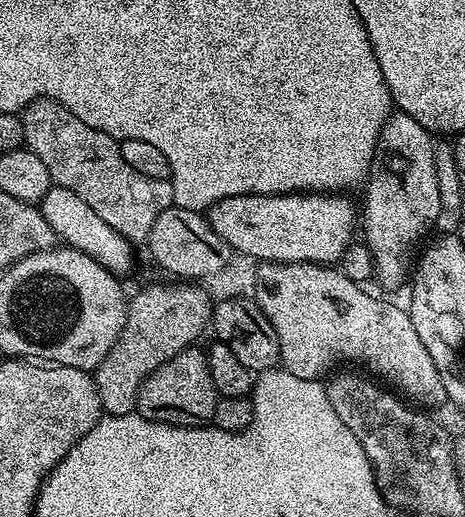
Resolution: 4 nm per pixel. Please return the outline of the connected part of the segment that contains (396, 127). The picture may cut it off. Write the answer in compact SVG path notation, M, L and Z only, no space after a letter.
M395 113L381 129L375 155L371 158L371 169L365 180L367 196L363 199L363 207L361 203L361 235L363 231L362 238L375 259L374 278L379 279L383 287L399 287L406 275L408 278L409 268L416 254L415 242L426 233L427 227L438 221L439 214L443 211L443 191L439 188L439 171L435 168L435 143L431 139L434 139L432 132L413 121L413 117Z

